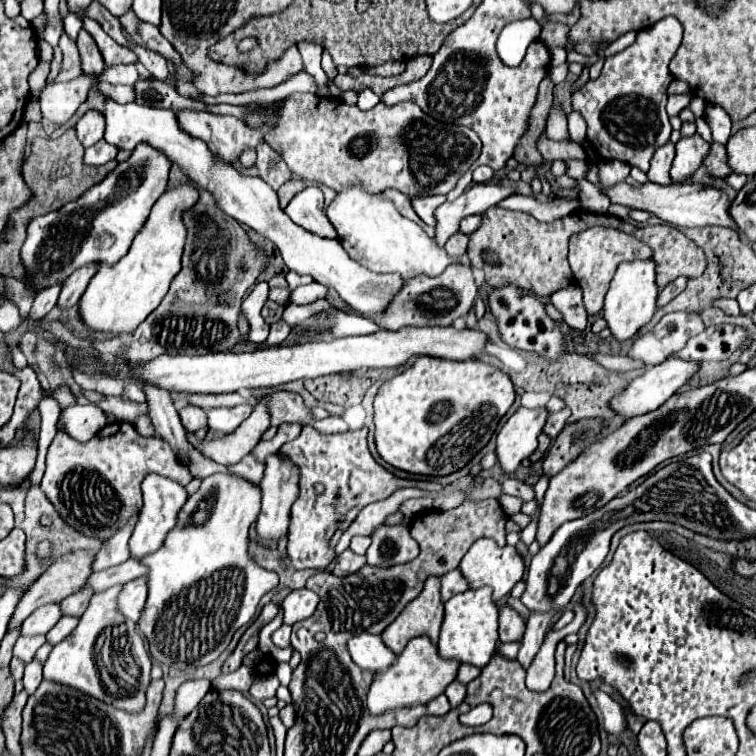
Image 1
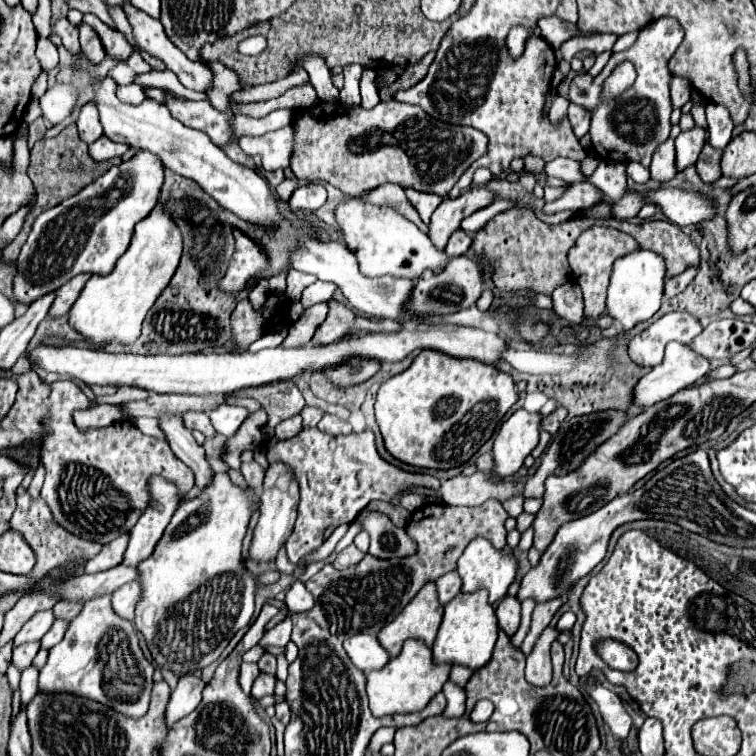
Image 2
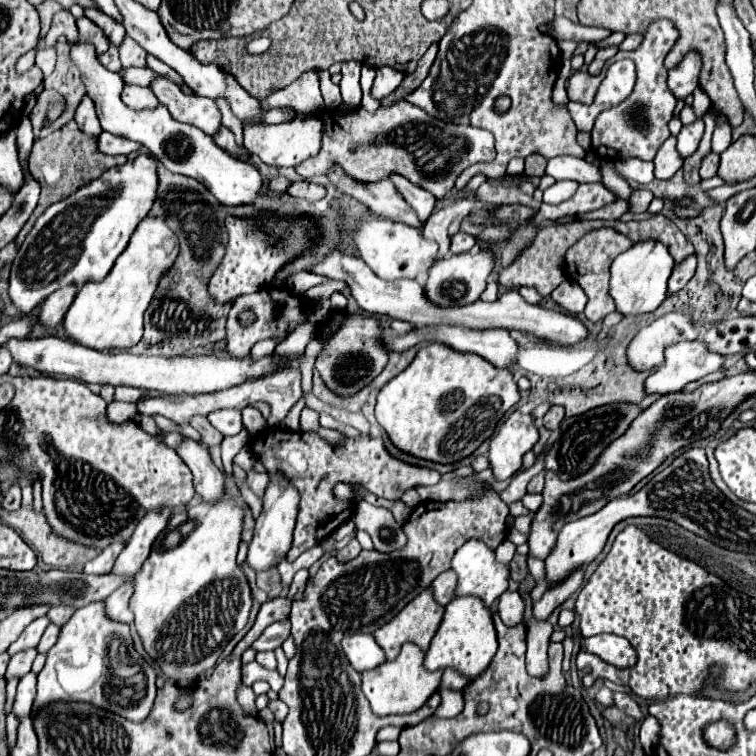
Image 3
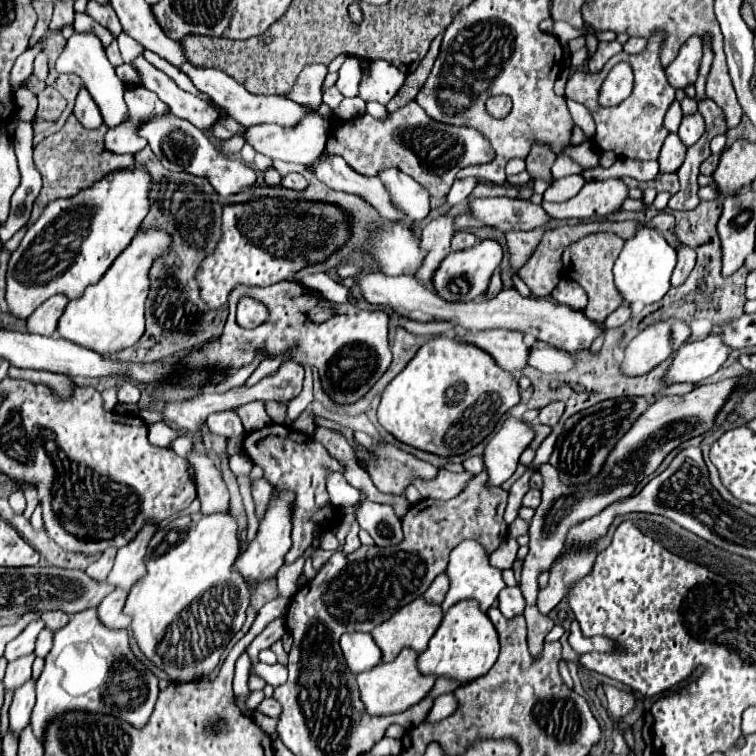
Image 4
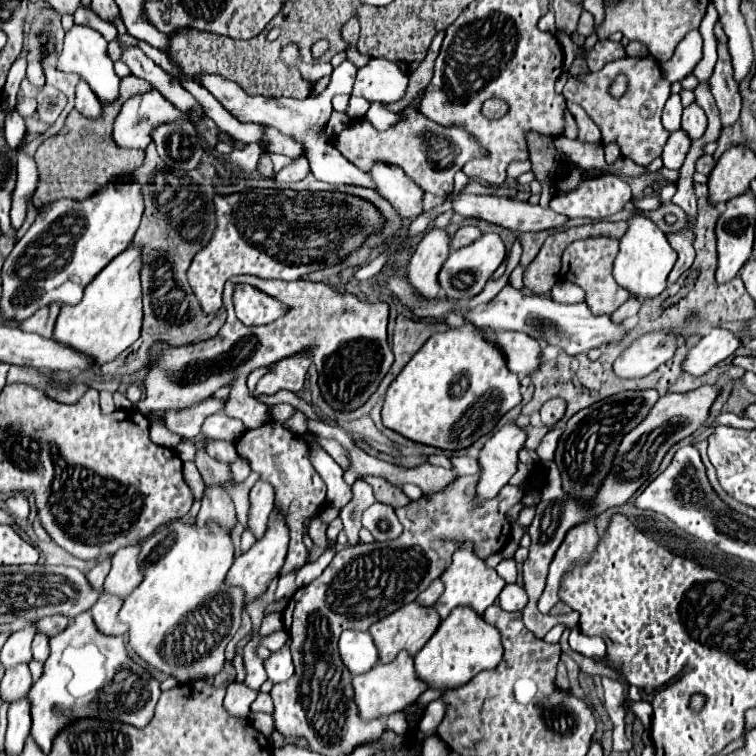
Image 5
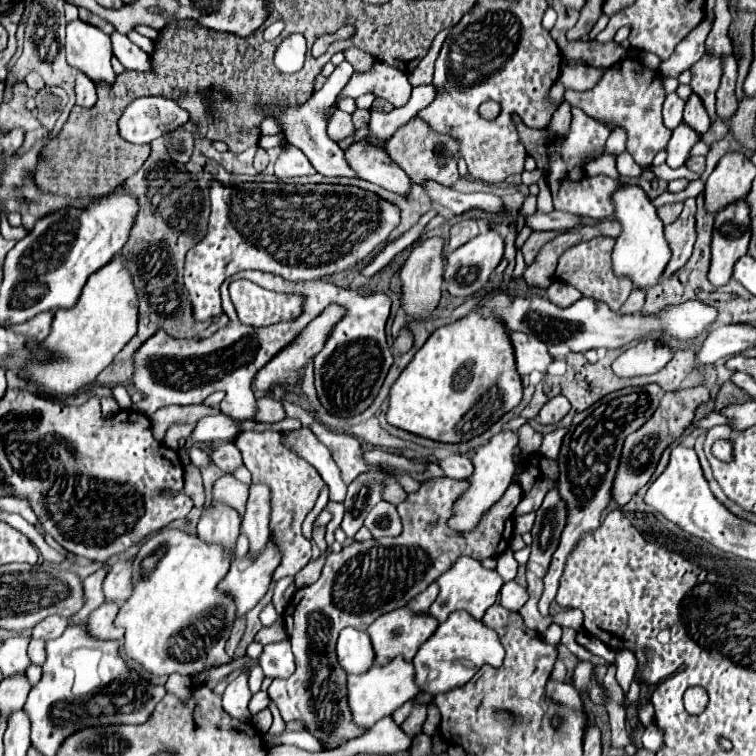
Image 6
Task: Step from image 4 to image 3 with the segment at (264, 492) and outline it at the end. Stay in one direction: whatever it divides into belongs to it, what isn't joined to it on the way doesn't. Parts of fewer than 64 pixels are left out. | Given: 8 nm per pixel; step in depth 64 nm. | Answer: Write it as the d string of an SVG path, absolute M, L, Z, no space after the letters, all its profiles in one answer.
M250 468L248 472L248 486L252 488L252 492L258 496L258 498L262 498L264 496L264 490L266 490L266 484L268 484L268 474L260 474L260 472L256 472L254 468Z

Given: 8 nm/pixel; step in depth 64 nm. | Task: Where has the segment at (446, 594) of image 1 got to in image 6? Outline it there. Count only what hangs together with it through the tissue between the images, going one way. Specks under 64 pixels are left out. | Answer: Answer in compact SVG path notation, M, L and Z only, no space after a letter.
M432 582L422 594L418 594L418 598L414 598L408 606L414 610L414 612L426 612L430 606L432 606L432 602L434 602L434 598L438 596L438 584L436 582Z

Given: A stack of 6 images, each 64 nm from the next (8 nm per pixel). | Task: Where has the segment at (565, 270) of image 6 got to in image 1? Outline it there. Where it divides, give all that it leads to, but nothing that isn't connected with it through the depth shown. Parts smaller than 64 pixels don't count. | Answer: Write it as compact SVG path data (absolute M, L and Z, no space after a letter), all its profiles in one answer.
M594 226L594 228L582 230L582 232L578 232L578 234L574 234L570 238L570 254L568 254L568 260L570 260L572 272L574 272L574 280L576 280L576 284L584 292L584 306L586 306L588 314L596 316L602 310L604 296L606 296L606 290L610 286L610 280L612 280L616 268L622 262L642 260L642 258L652 258L650 246L646 246L638 238L634 238L634 236L626 234L626 232L614 230L614 228Z

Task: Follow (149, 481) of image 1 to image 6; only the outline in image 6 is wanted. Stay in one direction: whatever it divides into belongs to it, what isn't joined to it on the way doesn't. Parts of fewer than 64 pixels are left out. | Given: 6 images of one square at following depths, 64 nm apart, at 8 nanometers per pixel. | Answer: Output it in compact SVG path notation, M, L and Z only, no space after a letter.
M120 558L112 564L106 580L104 580L104 596L106 600L124 602L132 594L132 560Z

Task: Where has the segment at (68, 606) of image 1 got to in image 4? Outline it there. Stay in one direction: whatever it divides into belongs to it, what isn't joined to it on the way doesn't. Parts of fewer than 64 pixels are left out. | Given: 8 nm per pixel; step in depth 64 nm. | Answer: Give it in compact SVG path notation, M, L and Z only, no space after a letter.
M52 610L52 612L42 614L42 620L46 622L46 628L50 628L50 630L56 632L56 630L60 630L62 626L68 624L70 616L68 616L66 612L62 612L62 610Z

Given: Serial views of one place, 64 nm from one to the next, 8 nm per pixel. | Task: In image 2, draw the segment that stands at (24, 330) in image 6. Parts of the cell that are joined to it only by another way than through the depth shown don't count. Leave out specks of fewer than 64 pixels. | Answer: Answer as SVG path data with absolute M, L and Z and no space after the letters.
M78 274L78 278L72 278L70 282L66 282L66 286L60 286L56 290L56 300L54 300L48 314L50 316L64 316L72 308L72 304L78 300L88 278L90 278L90 274Z

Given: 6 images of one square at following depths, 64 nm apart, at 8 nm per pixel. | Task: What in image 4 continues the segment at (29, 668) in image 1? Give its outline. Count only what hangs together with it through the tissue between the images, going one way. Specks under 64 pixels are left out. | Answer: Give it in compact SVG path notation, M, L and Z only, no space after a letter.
M30 678L30 682L22 684L12 700L10 706L10 730L18 736L26 724L30 724L30 712L34 708L34 680Z

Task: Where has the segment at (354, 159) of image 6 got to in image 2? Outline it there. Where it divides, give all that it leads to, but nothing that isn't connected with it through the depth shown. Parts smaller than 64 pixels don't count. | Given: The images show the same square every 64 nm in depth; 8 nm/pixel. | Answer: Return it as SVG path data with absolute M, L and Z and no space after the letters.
M406 190L406 196L408 200L412 202L412 206L418 210L420 218L424 224L430 222L430 216L432 212L438 208L438 204L444 200L442 196L436 196L436 194L424 194L424 192L416 192L416 190Z

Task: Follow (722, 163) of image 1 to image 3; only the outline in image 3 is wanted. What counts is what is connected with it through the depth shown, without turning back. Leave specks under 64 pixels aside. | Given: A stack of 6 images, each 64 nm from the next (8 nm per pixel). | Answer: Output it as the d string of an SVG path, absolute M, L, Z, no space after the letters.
M710 152L706 158L702 158L702 164L700 164L700 178L706 180L706 178L716 176L718 164L720 164L720 156L714 154L714 152Z

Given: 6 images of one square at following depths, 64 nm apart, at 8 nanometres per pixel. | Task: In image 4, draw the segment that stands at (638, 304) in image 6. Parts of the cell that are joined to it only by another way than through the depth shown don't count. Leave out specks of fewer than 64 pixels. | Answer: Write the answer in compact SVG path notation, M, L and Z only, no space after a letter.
M622 304L618 310L614 310L614 312L604 320L604 326L606 326L606 328L618 328L618 326L622 326L628 318L630 318L630 306L626 308L626 306Z

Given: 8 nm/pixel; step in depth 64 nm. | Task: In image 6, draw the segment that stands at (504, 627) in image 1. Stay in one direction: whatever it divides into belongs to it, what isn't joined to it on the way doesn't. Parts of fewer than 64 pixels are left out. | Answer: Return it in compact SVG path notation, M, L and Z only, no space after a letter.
M514 580L512 582L506 582L500 590L500 604L506 608L506 610L520 610L528 600L528 592L524 586L516 584Z

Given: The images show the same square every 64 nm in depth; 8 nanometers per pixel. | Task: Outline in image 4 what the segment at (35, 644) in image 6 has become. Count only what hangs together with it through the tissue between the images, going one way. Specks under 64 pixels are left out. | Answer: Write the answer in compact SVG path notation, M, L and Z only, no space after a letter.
M44 628L44 630L40 632L38 642L36 642L36 650L34 650L38 658L46 658L46 654L48 654L50 648L52 648L52 638L54 638L54 632L50 632L48 628Z

